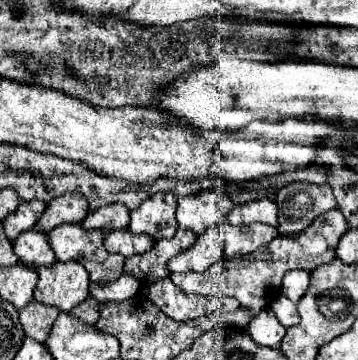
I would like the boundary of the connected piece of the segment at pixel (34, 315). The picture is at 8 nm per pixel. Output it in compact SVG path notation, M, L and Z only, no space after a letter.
M38 301L28 303L18 313L20 313L20 323L22 323L22 329L24 329L26 337L30 337L38 343L44 343L48 339L50 329L52 329L52 325L58 317L56 307L46 307Z

